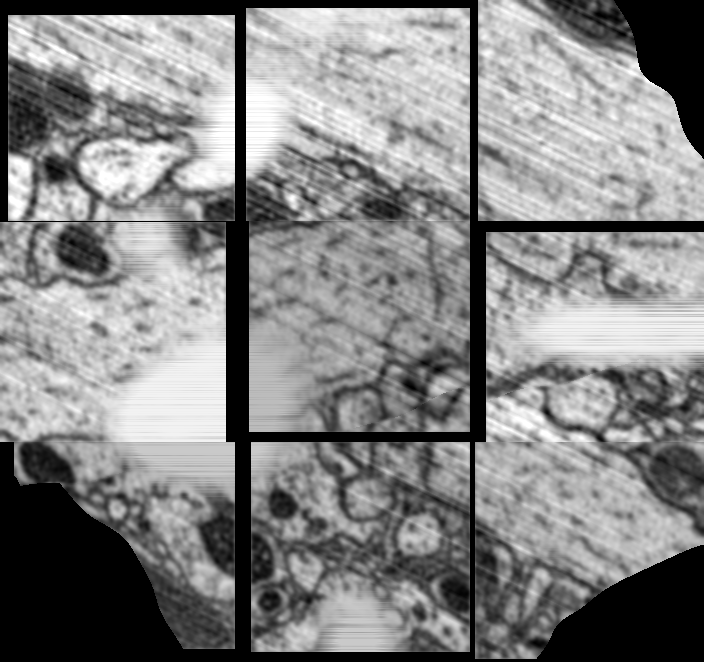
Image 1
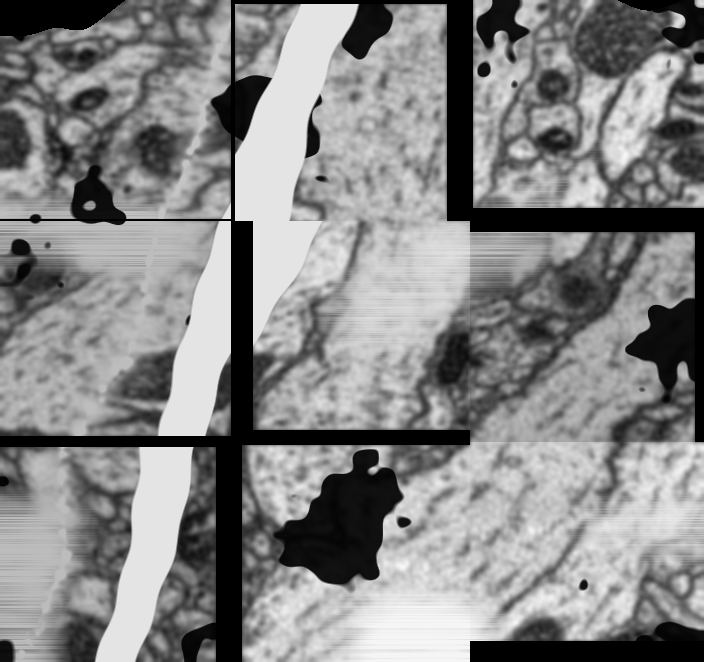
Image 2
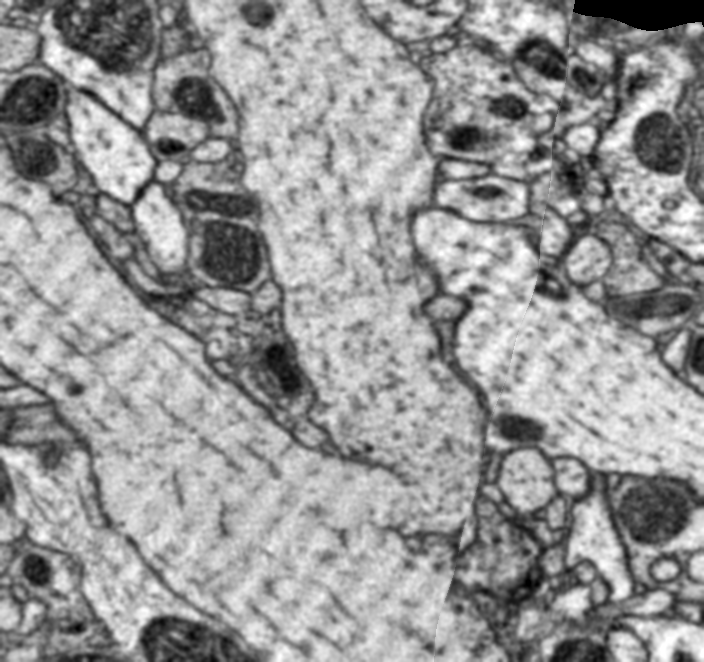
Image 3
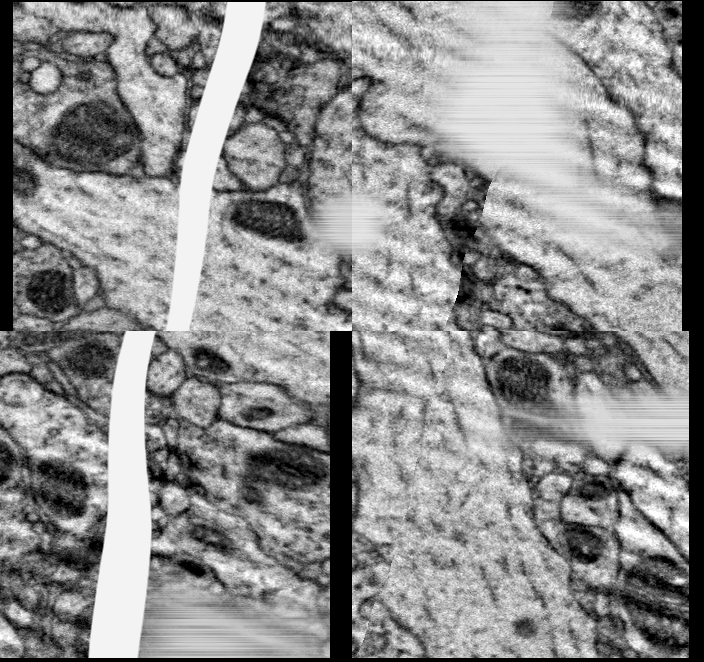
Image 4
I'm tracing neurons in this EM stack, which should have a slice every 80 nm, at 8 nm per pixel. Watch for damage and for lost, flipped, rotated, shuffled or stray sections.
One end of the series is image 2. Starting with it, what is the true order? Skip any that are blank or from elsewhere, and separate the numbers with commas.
2, 4, 3, 1

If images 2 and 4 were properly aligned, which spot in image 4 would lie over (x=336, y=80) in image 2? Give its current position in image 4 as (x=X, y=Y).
(x=401, y=578)

